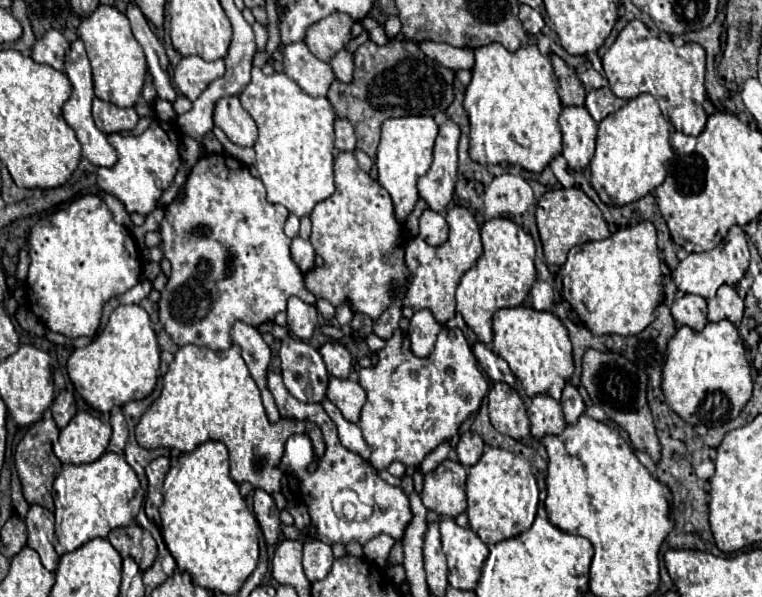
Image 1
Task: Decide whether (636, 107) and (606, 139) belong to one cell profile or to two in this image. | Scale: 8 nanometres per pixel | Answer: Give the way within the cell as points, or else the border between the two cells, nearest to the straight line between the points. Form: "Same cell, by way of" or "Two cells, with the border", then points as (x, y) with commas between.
Same cell, by way of (611, 142)

